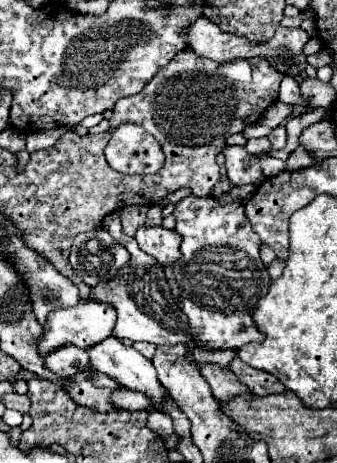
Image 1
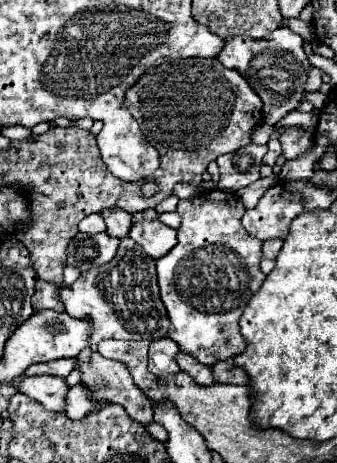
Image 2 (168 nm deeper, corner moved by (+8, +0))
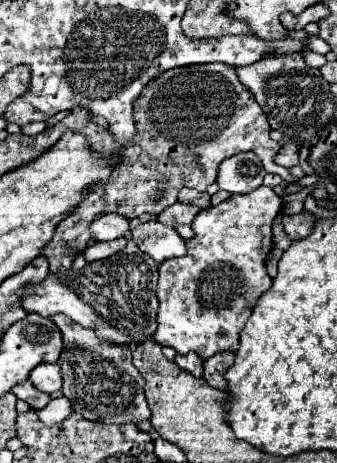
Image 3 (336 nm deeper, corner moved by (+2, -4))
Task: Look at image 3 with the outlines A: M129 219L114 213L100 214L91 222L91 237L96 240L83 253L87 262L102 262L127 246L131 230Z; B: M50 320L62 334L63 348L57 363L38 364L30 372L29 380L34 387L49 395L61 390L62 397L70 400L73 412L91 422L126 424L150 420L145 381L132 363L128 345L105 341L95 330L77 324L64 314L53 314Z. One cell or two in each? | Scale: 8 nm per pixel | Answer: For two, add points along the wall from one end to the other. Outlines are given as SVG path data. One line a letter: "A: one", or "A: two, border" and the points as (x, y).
A: two, border (127, 235), (123, 234), (110, 240), (96, 241)
B: two, border (57, 362), (61, 376), (61, 389)

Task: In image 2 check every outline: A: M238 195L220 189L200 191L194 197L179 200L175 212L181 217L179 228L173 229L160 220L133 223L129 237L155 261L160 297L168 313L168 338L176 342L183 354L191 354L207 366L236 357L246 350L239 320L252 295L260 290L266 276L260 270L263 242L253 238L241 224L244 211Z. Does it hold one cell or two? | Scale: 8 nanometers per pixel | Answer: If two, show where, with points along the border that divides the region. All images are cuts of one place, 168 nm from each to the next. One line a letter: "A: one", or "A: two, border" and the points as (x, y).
A: two, border (176, 229), (176, 242), (162, 257), (154, 260)

